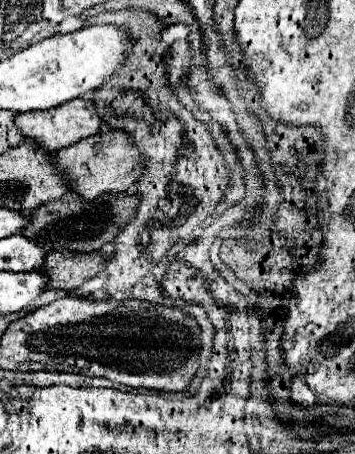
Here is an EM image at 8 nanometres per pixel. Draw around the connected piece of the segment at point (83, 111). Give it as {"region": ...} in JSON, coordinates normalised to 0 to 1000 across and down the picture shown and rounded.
{"region":[[[214,214],[214,222],[192,222],[180,231],[146,236],[146,240],[124,240],[124,244],[79,244],[79,249],[56,249],[45,258],[45,275],[51,284],[79,302],[107,311],[113,324],[124,324],[130,333],[169,333],[175,324],[208,319],[237,302],[270,297],[287,280],[287,258],[270,244],[270,231],[259,218],[242,214]]]}

